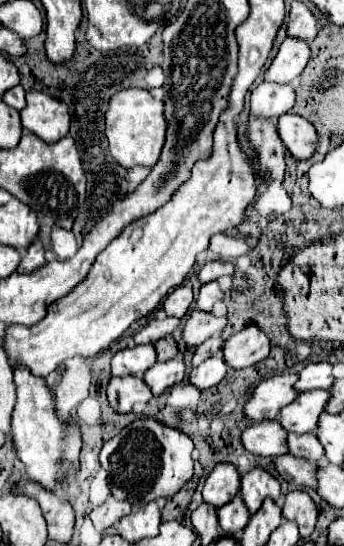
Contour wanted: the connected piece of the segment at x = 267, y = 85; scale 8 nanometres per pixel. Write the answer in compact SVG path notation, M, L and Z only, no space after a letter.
M261 82L251 92L251 116L261 118L279 118L289 112L295 102L295 84L279 82Z

